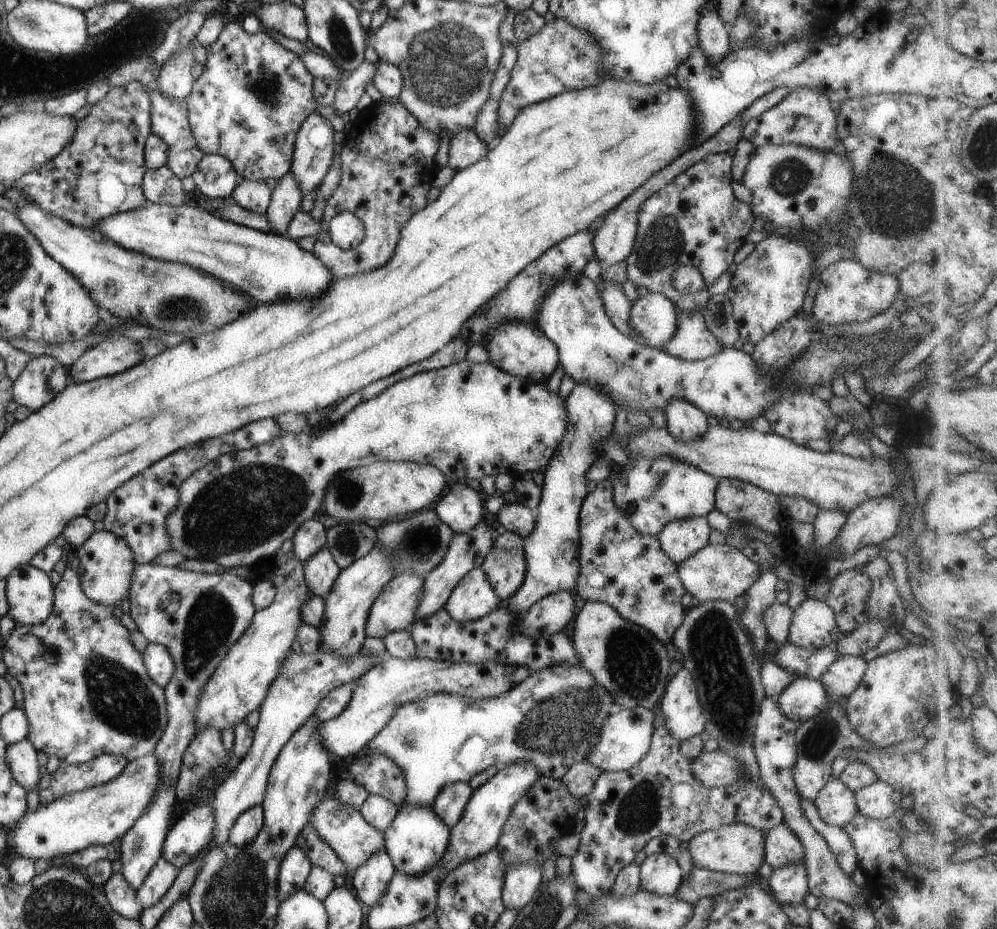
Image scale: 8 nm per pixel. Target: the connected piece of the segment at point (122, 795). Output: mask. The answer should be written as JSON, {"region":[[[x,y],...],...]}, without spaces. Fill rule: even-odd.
{"region":[[[151,752],[128,761],[115,778],[103,784],[65,794],[61,798],[53,798],[45,806],[39,803],[34,811],[26,811],[18,829],[11,832],[10,838],[7,838],[9,853],[15,857],[22,856],[33,860],[43,858],[53,863],[55,859],[79,852],[89,845],[107,846],[121,838],[132,822],[135,822],[135,818],[139,818],[140,814],[145,812],[145,808],[153,802],[159,780],[159,763]]]}

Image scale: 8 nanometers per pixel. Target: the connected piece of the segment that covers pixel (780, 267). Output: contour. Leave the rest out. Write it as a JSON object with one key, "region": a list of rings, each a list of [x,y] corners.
{"region":[[[766,236],[754,244],[752,252],[741,263],[732,267],[730,285],[724,295],[731,302],[738,339],[742,343],[757,344],[760,338],[775,330],[775,327],[783,324],[785,320],[801,314],[801,304],[805,300],[807,286],[813,276],[811,274],[813,262],[813,252],[803,242],[795,242],[785,236]]]}

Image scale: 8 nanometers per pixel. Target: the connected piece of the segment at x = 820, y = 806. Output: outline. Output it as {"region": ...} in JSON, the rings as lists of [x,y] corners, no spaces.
{"region":[[[835,778],[821,786],[812,802],[818,810],[819,818],[832,827],[843,826],[858,813],[854,792]]]}

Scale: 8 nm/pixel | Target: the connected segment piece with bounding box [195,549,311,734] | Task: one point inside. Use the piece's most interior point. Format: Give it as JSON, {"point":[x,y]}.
{"point":[237,686]}

